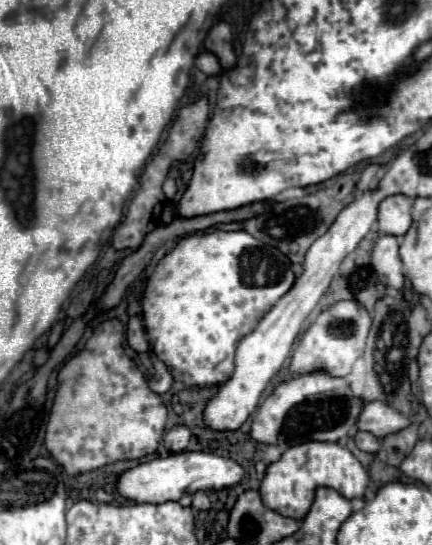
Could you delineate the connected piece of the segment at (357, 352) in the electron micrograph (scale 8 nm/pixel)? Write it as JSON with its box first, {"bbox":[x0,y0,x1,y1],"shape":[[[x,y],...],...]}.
{"bbox":[289,301,371,377],"shape":[[[341,301],[331,309],[325,309],[315,319],[315,323],[311,323],[309,329],[303,333],[297,349],[293,351],[289,371],[301,375],[315,369],[323,369],[335,377],[349,375],[353,363],[363,355],[369,327],[371,327],[371,317],[365,311],[365,307],[361,307],[361,303],[357,301]]]}

